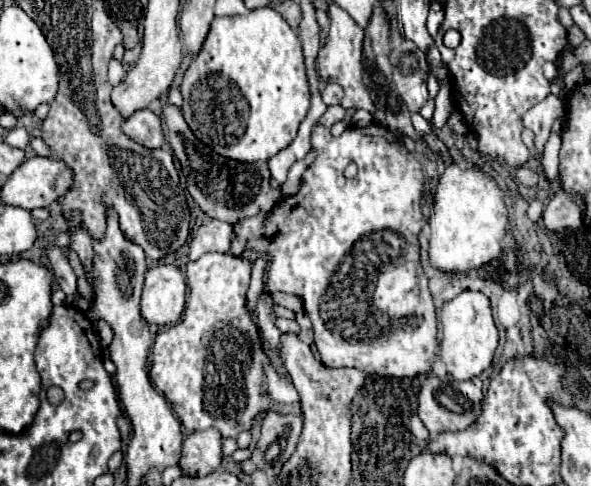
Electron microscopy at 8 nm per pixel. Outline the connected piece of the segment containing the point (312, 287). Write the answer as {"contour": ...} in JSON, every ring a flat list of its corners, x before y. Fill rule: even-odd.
{"contour":[[379,122,365,128,347,128,341,136,331,136,319,124,313,128,313,148,317,150,317,158,305,170,299,192,283,198,271,214,261,212,237,222,229,254,241,256,243,250,253,248,271,256,267,264,267,292,279,290,303,300,305,314,313,322,315,346,325,366,359,368,365,374,393,378,427,374,433,366,437,346,437,316,427,288,427,276,419,262,417,234,425,224,421,214,423,172,419,162],[349,162,355,162,359,168,355,178,345,178,343,174]]}

